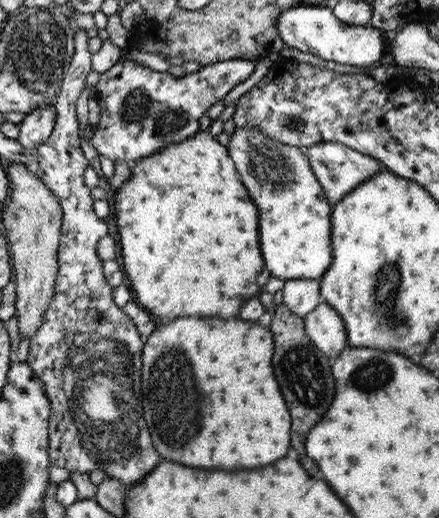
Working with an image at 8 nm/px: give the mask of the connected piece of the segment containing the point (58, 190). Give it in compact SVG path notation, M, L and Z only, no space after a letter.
M70 18L72 28L73 53L68 70L62 78L57 96L52 103L54 123L45 143L34 149L34 175L52 192L57 199L60 216L60 235L57 243L56 261L58 266L53 295L47 305L38 330L29 339L29 351L25 363L40 380L45 398L49 401L51 415L48 419L48 459L65 470L89 474L93 468L101 469L105 475L121 481L125 486L141 480L151 472L153 464L159 462L155 448L151 446L147 426L141 416L141 349L143 340L137 333L133 321L113 303L112 288L105 280L101 269L102 260L96 255L96 244L107 235L107 225L95 216L92 209L93 198L83 184L83 172L89 162L83 157L79 147L79 122L75 117L75 101L81 90L92 79L90 56L87 49L87 33L78 29Z

